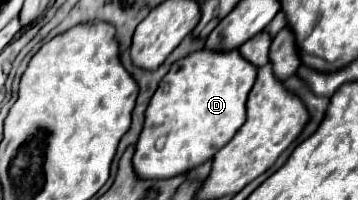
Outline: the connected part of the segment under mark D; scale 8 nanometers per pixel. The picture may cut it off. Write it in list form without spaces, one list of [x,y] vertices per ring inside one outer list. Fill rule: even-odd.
[[[196,51],[180,61],[176,61],[170,71],[160,81],[150,105],[146,109],[146,119],[142,133],[136,143],[136,153],[132,159],[138,179],[170,179],[180,173],[186,173],[216,155],[236,131],[246,121],[246,97],[256,81],[256,67],[240,57],[238,51],[214,53],[214,51]]]

